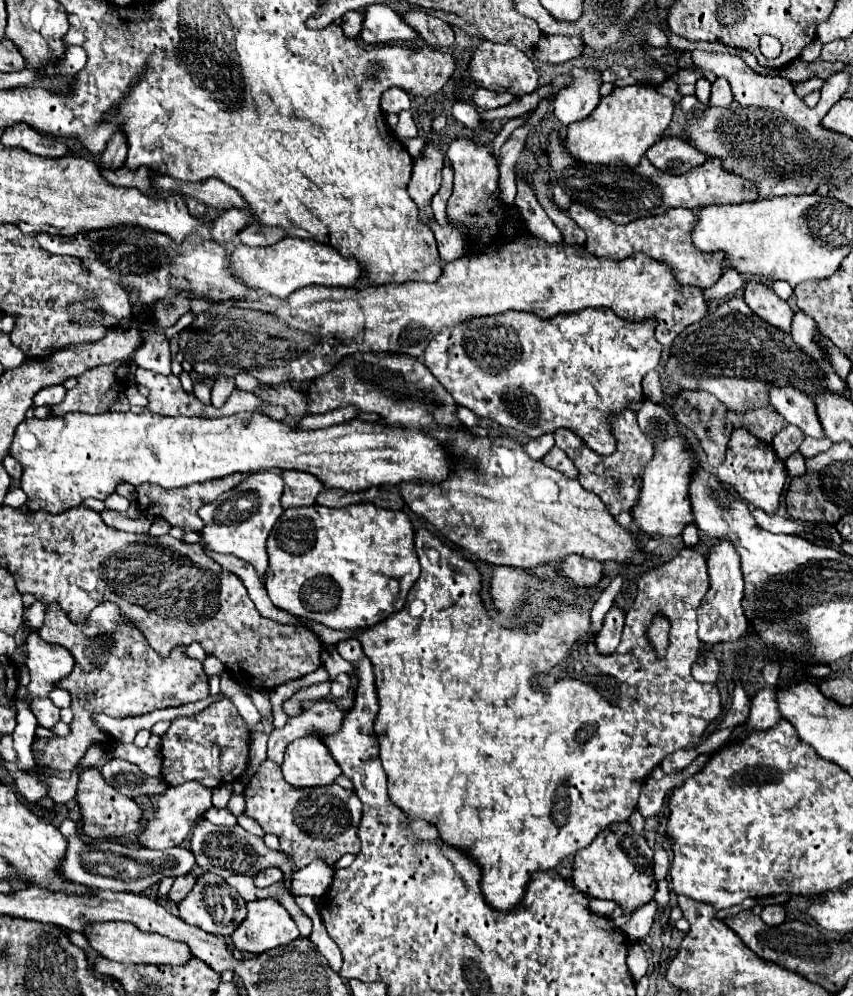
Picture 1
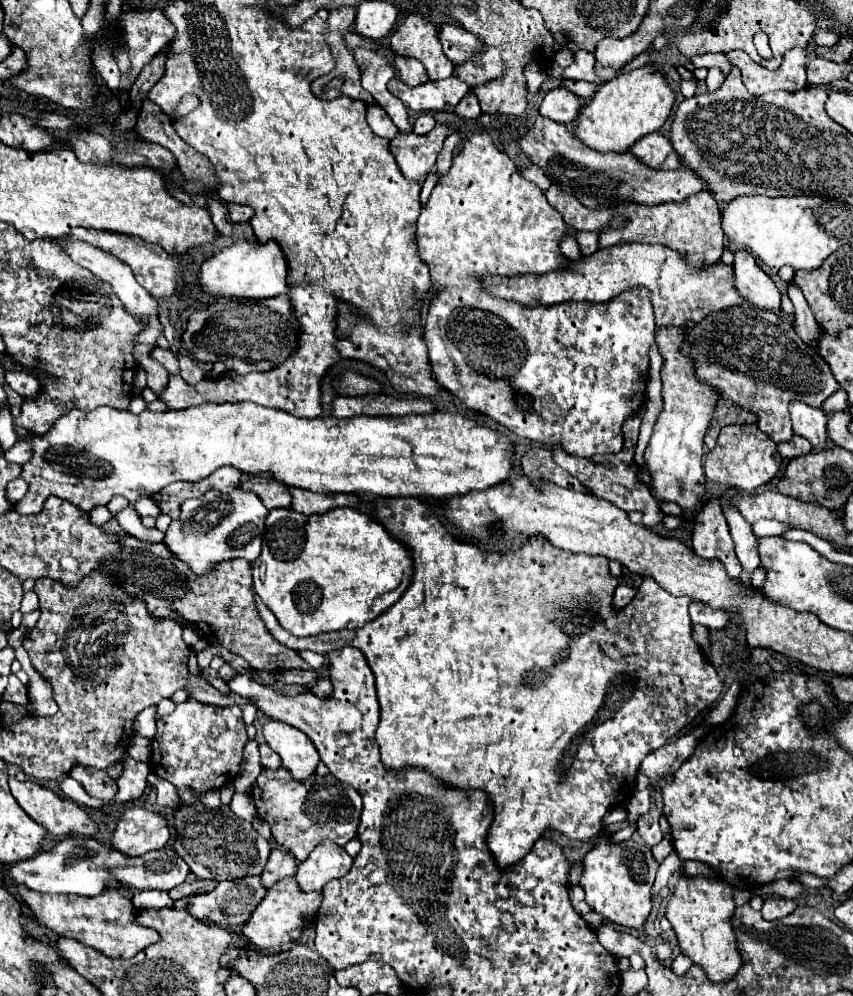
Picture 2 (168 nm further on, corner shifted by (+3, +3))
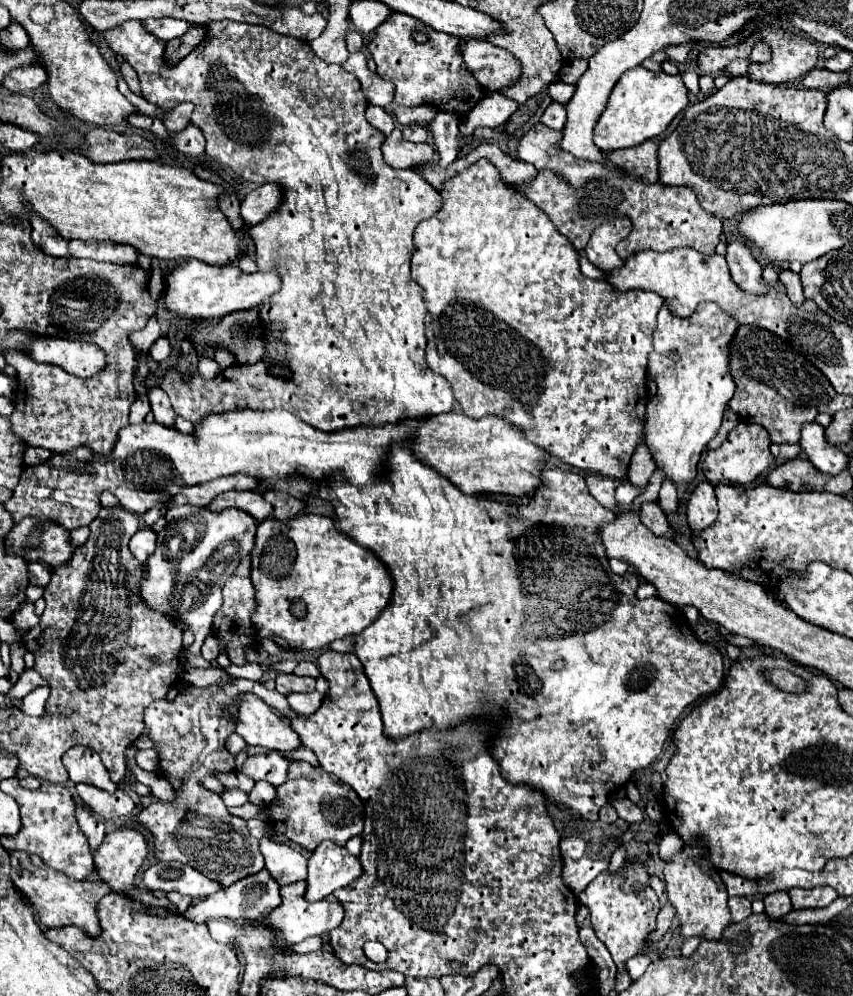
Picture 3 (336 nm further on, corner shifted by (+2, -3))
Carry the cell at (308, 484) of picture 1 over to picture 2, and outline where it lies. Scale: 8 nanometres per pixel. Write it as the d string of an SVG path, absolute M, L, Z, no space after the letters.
M251 477L239 485L243 491L253 491L267 509L277 509L277 507L289 507L291 497L289 497L289 487L283 487L275 483L275 479L267 477Z

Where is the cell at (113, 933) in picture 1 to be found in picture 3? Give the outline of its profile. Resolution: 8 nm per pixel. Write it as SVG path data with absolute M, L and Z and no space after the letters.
M10 851L10 855L12 855L10 877L16 889L26 897L26 901L38 913L38 919L46 929L74 925L78 929L84 929L84 933L88 933L90 937L96 937L96 933L100 933L100 919L96 917L96 905L100 903L100 897L106 897L112 891L108 889L108 885L104 885L104 881L74 881L64 873L54 871L40 857L32 853Z

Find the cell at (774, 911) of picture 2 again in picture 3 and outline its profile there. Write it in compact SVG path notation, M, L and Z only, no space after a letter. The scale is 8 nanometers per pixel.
M776 891L764 897L764 911L768 917L772 917L774 921L782 921L790 911L792 911L792 903L786 891Z

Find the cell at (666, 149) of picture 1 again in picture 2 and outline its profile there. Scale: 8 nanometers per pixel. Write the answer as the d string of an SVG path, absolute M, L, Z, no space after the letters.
M649 133L641 137L629 149L629 153L633 153L639 161L643 161L651 169L679 169L681 167L681 159L671 147L669 139L659 133Z

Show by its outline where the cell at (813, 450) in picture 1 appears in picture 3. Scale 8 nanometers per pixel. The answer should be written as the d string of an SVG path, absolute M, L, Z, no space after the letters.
M794 443L794 445L772 445L770 447L772 455L776 459L782 459L782 461L790 461L790 459L796 459L798 453L800 453L800 445Z

